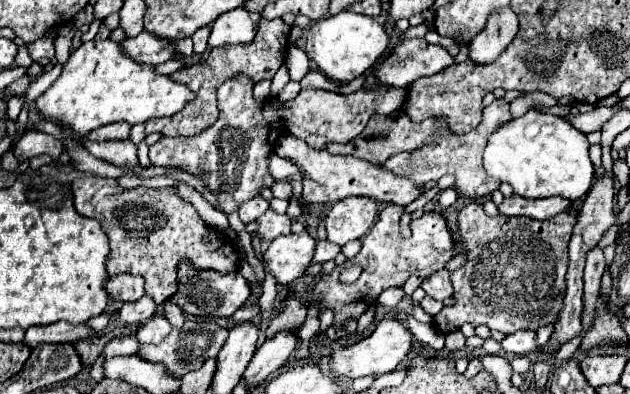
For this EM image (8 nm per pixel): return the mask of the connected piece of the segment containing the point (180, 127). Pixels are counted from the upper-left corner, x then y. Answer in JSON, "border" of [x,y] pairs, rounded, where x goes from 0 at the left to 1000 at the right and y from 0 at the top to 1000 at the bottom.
{"border":[[[413,51],[410,86],[406,86],[400,112],[340,122],[324,162],[308,162],[305,173],[292,173],[292,178],[276,183],[270,198],[286,208],[286,213],[295,213],[305,234],[311,234],[311,254],[295,264],[295,274],[289,274],[276,294],[244,299],[244,305],[229,310],[232,345],[241,340],[241,335],[260,335],[263,345],[308,345],[308,340],[317,340],[321,330],[327,330],[330,320],[337,320],[340,305],[346,299],[343,223],[356,203],[375,193],[375,183],[400,193],[403,208],[429,203],[438,188],[438,178],[451,162],[451,142],[454,142],[454,127],[457,127],[457,86],[460,86],[460,66],[454,66],[448,51],[432,51],[432,56]]]}

